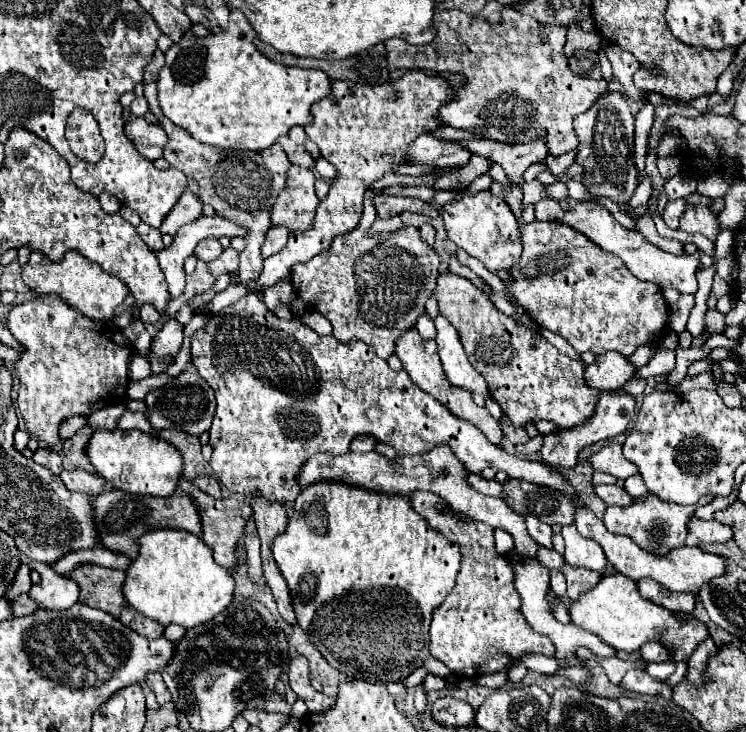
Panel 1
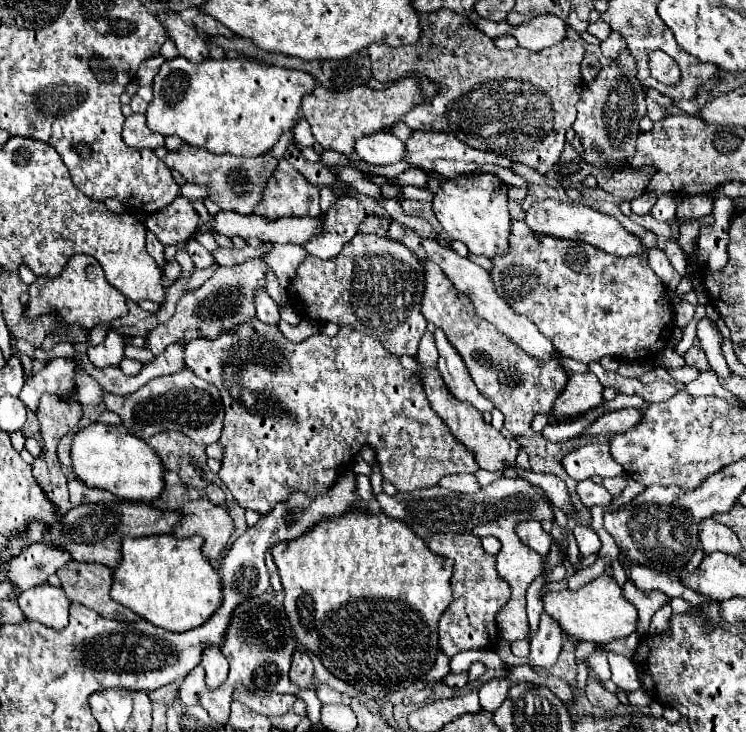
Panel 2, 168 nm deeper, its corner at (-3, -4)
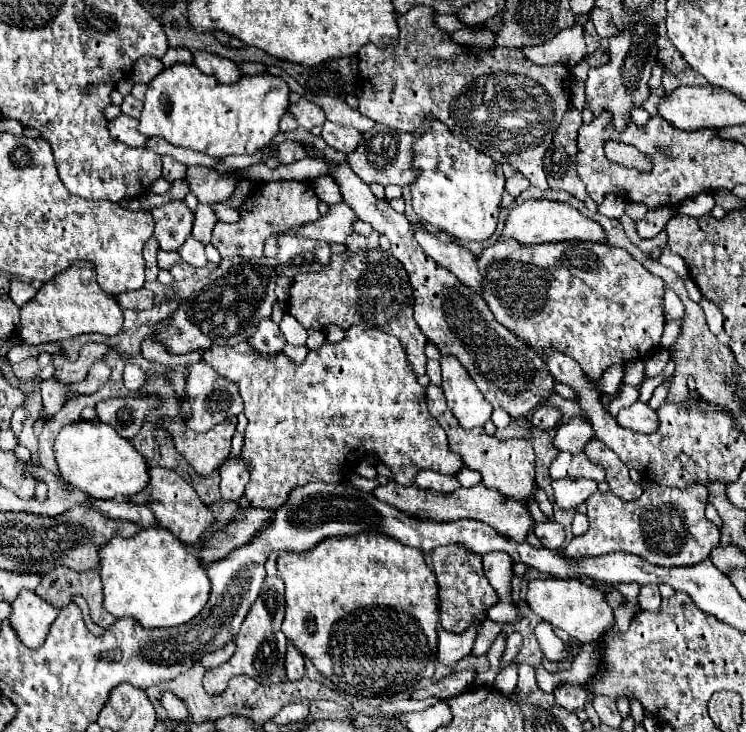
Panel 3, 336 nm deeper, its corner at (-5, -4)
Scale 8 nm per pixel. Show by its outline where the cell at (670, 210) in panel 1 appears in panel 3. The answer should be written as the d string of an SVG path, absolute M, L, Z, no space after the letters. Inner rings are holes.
M700 194L696 198L688 198L684 200L676 210L688 216L702 216L702 214L710 214L714 208L714 198L712 194Z

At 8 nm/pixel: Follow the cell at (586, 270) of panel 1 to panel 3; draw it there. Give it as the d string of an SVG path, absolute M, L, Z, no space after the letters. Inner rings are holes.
M514 238L498 240L482 250L478 268L484 278L484 300L496 320L534 348L556 348L576 360L588 378L598 380L612 364L648 360L660 346L664 330L664 280L650 274L624 248L592 242L520 244Z

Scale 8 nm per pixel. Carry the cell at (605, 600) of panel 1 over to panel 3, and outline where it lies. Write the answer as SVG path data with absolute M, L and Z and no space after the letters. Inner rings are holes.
M532 580L528 584L526 600L542 620L578 638L582 644L600 640L600 636L614 624L614 612L606 600L606 592L578 580Z

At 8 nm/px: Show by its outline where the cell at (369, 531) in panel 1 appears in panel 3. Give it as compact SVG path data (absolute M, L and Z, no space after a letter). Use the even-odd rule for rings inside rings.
M362 532L362 534L354 534L354 536L326 538L326 540L318 542L312 550L306 550L302 554L280 552L278 554L278 576L286 584L286 618L282 622L282 632L340 690L344 690L348 694L354 694L354 696L392 696L392 694L414 688L422 678L432 678L434 664L436 664L436 654L438 654L438 632L436 632L438 622L440 622L438 582L436 582L436 576L434 576L432 568L428 568L428 564L424 560L424 554L418 548L408 548L406 544L402 544L402 542L398 542L390 536L370 534L370 532Z

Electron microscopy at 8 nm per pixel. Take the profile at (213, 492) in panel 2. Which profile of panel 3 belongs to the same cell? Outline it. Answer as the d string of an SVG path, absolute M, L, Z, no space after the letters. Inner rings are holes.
M240 456L224 464L220 468L220 476L222 476L222 482L220 482L222 500L240 500L248 484L248 470L244 468L244 464L240 464Z

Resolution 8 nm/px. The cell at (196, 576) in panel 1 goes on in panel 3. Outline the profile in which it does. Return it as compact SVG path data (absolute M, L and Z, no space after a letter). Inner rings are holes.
M160 526L146 528L144 532L132 538L114 536L100 550L100 556L102 556L100 574L104 584L104 608L116 618L132 616L140 620L144 628L170 628L170 626L186 624L188 620L196 618L208 602L210 580L206 568L200 564L200 560L190 552L190 548L184 542L180 542L176 536L172 536L172 532Z

